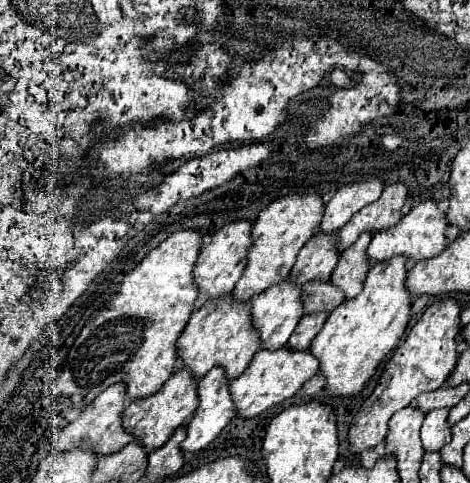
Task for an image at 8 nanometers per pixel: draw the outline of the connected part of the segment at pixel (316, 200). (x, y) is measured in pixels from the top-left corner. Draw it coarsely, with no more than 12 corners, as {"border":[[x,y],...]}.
{"border":[[287,194],[267,204],[233,296],[287,278],[319,228],[321,194]]}

